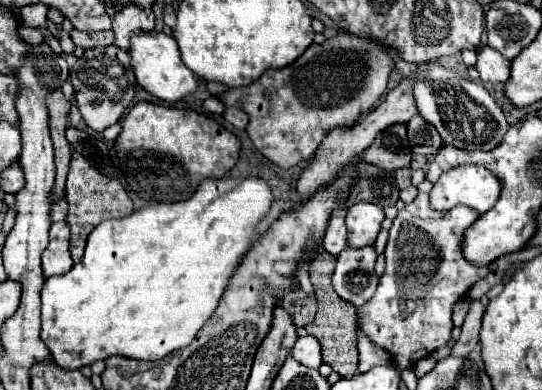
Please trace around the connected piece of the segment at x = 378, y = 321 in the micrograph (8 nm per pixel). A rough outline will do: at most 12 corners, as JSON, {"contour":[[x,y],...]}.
{"contour":[[427,192],[395,216],[357,310],[401,370],[449,342],[493,270],[463,256],[477,210]]}

